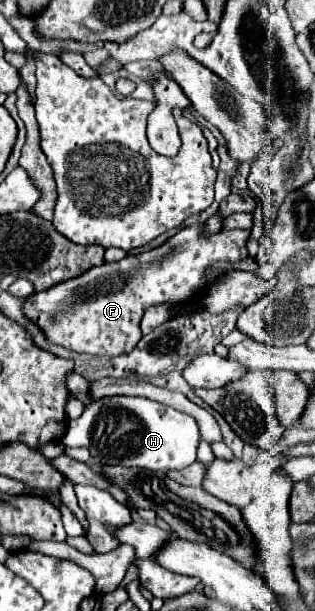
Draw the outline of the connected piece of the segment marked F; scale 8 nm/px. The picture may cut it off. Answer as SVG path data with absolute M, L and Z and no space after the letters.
M194 223L178 231L174 237L170 237L166 243L162 243L156 249L138 253L138 255L126 255L120 261L114 263L102 263L100 267L90 267L84 271L84 275L78 275L76 279L68 279L64 283L58 283L56 287L50 287L48 291L36 291L24 301L24 315L38 325L46 339L50 343L56 343L64 349L76 351L76 353L88 353L88 355L106 355L106 357L118 357L132 351L140 339L140 319L144 311L156 303L176 303L180 307L196 307L200 297L218 283L218 277L208 277L208 269L214 263L240 263L248 257L246 241L255 239L255 232L250 229L222 229L214 235L204 235L204 223Z

